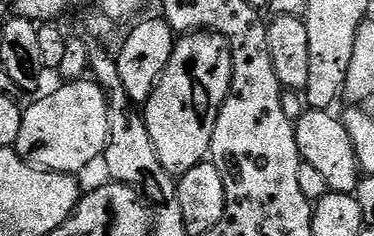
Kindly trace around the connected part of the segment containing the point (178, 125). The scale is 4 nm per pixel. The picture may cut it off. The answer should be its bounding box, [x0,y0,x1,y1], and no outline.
[144,31,232,177]

